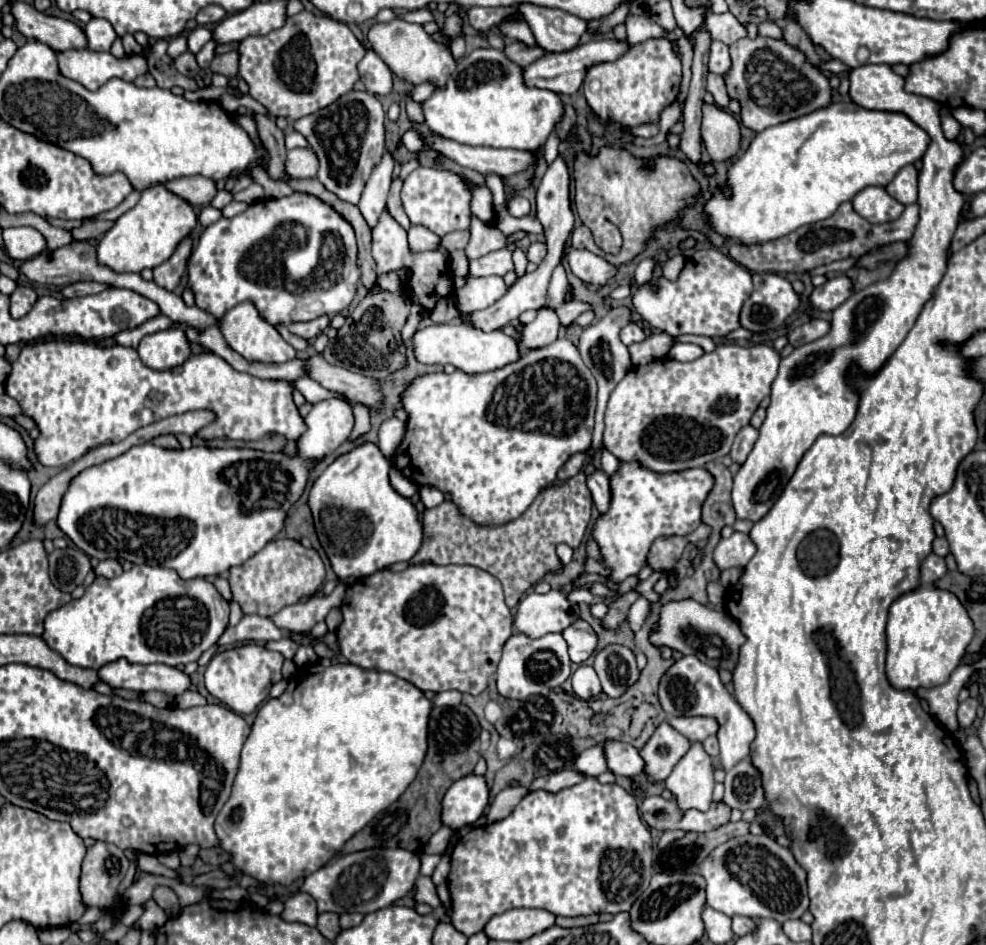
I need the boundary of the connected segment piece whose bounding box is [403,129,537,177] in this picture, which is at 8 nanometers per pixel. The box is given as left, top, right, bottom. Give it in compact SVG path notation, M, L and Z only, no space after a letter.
M421 129L421 137L419 137L419 131L407 131L403 135L403 143L405 147L411 151L411 153L421 153L425 147L429 149L435 149L439 155L447 157L447 159L453 159L455 163L459 163L461 167L467 167L467 169L475 169L479 173L497 173L501 177L509 177L509 175L515 175L515 173L521 173L525 171L527 167L535 167L537 165L537 155L531 153L531 151L517 151L517 149L493 149L493 147L469 147L469 145L461 145L461 143L455 143L451 139L443 139L443 137L435 137L431 131L423 131Z

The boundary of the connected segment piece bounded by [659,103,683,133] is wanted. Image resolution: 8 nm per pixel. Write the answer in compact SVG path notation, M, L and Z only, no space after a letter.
M673 103L673 105L669 105L665 111L663 111L663 115L661 115L661 121L659 121L659 127L661 127L661 131L663 133L667 133L679 119L681 119L681 105L679 103Z

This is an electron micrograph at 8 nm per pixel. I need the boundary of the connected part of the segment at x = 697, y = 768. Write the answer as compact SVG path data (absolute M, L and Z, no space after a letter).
M691 741L689 751L673 767L665 785L677 797L677 803L683 811L707 811L715 785L713 759L703 751L703 745L699 741Z

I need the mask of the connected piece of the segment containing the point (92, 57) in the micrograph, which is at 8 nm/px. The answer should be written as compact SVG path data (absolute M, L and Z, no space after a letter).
M89 49L61 51L57 53L57 61L59 61L59 71L65 77L81 83L91 91L99 89L113 77L119 77L123 81L133 81L135 77L147 73L149 69L147 59L141 55L117 59L111 53L95 53Z

